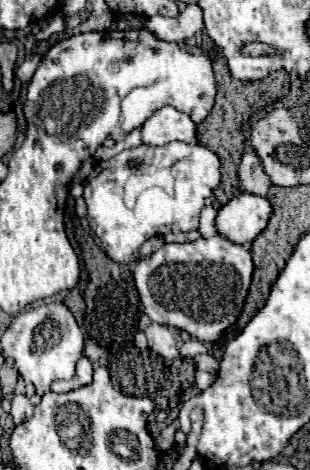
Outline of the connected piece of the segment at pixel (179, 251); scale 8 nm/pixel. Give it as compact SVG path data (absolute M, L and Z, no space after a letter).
M216 235L210 239L200 237L192 243L164 243L150 257L138 261L132 275L140 303L154 323L174 325L194 339L214 343L238 319L252 269L252 257L246 247Z

